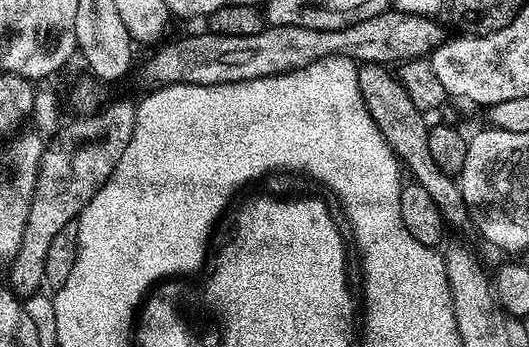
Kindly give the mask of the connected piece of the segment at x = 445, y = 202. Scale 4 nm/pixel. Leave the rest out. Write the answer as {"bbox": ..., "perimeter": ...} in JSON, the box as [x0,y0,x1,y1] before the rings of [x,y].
{"bbox":[358,64,470,226],"perimeter":[[[361,64],[358,68],[358,91],[362,91],[366,111],[370,111],[378,131],[382,131],[386,143],[395,153],[396,160],[407,172],[408,169],[412,172],[411,180],[415,184],[426,187],[430,199],[438,203],[438,211],[444,216],[445,222],[451,226],[469,224],[470,210],[462,199],[459,184],[451,176],[440,171],[434,163],[427,139],[429,122],[424,122],[427,121],[425,114],[420,113],[418,107],[414,107],[414,102],[410,100],[410,95],[406,95],[406,87],[402,87],[399,76],[386,65]]]}

